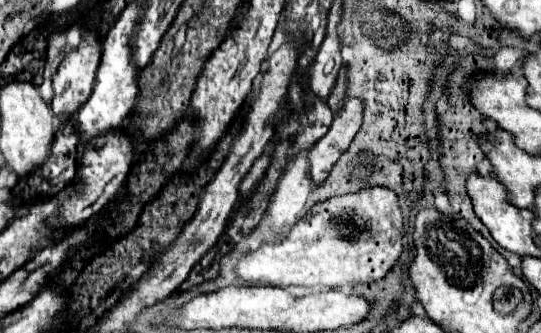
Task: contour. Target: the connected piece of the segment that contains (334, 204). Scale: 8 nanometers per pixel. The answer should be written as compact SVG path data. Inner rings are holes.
M371 188L357 194L345 194L337 196L327 202L319 202L313 206L313 212L305 218L301 218L289 238L279 242L263 244L259 250L245 254L237 264L237 274L243 280L257 282L261 286L309 286L309 288L337 288L345 284L359 284L359 282L375 282L381 280L397 262L397 258L403 252L403 220L401 220L401 208L399 198L387 190L387 188Z

